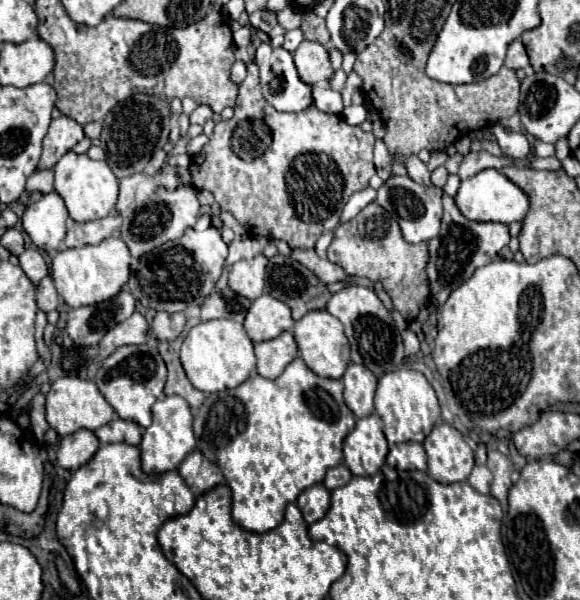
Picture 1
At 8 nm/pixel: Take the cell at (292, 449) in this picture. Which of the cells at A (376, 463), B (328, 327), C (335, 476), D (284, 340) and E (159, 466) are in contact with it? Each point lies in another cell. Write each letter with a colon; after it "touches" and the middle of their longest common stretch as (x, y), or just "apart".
A: touches (344, 438)
B: touches (314, 372)
C: touches (329, 469)
D: touches (280, 374)
E: touches (195, 438)

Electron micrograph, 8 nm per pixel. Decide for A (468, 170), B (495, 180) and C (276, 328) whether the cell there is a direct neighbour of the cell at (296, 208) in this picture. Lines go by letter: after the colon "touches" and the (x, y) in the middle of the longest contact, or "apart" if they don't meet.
A: apart
B: apart
C: apart

